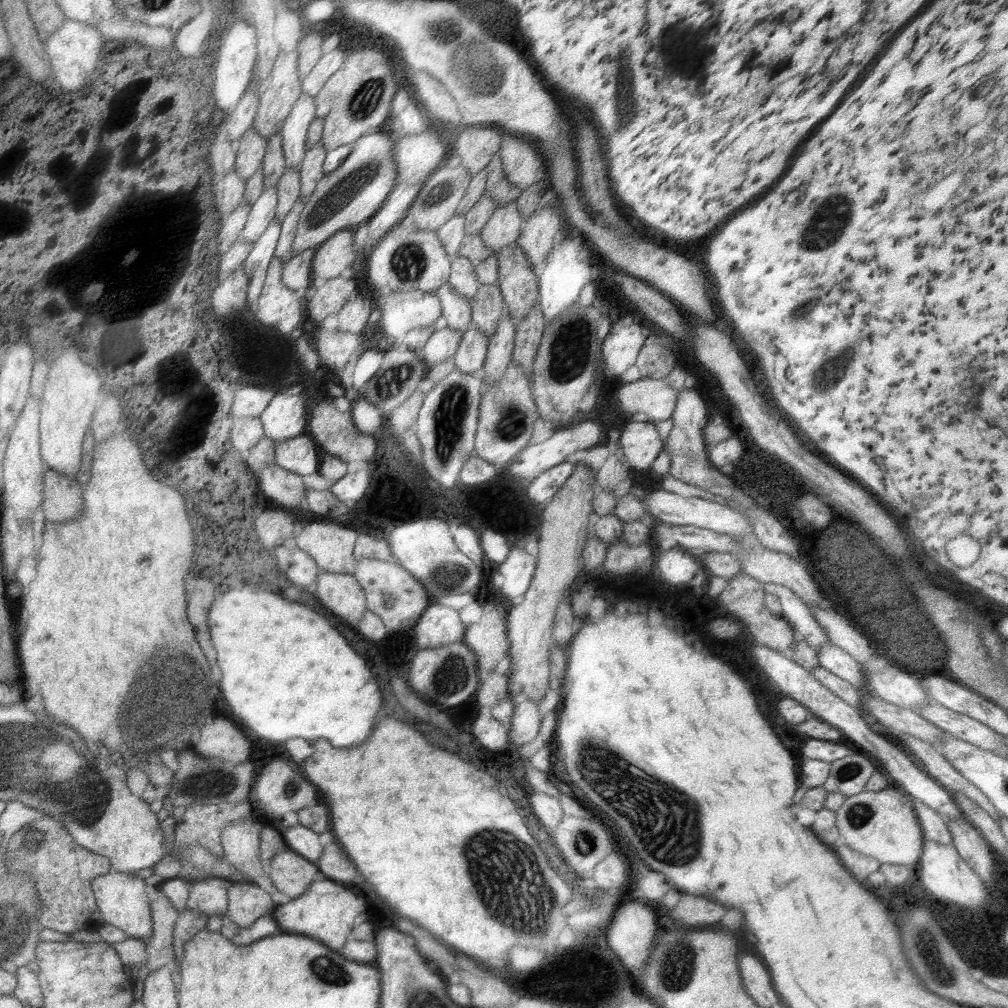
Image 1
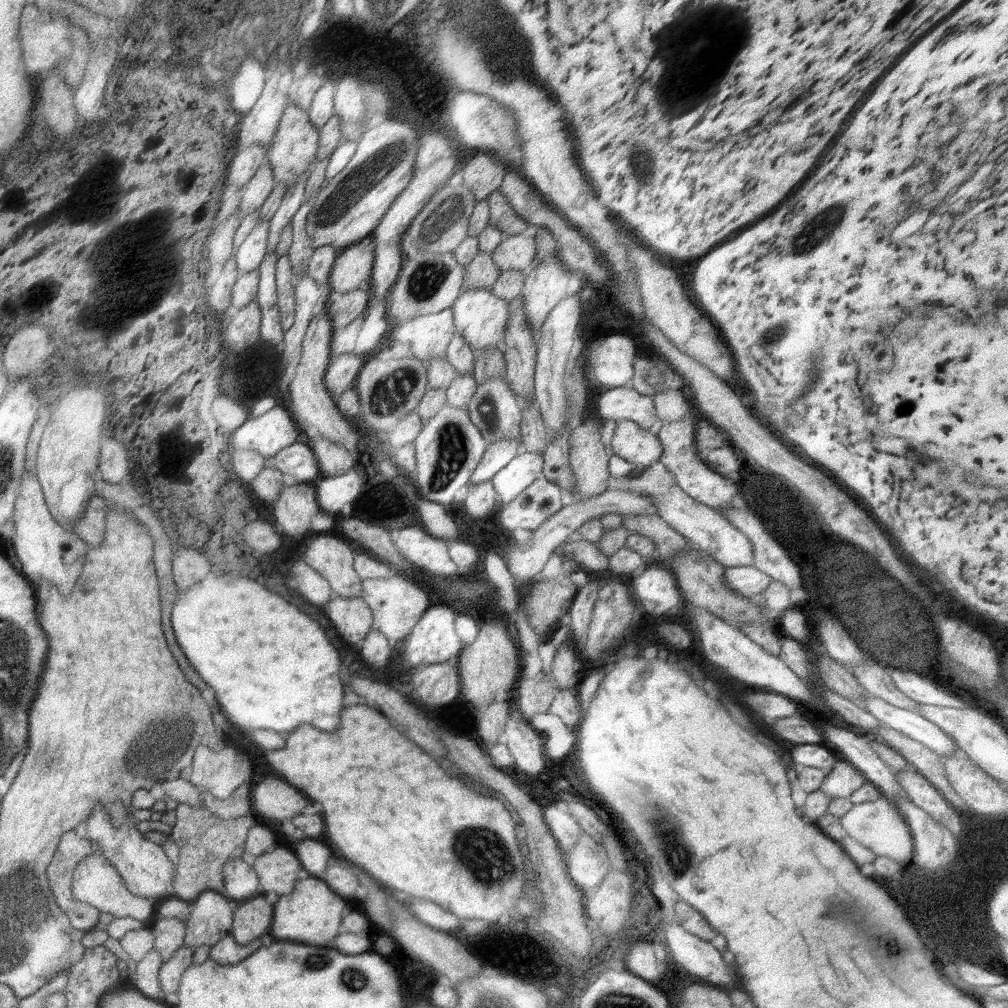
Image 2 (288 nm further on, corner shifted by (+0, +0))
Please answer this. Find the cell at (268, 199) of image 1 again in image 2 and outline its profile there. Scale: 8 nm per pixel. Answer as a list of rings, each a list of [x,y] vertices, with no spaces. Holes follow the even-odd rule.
[[[259,220],[257,226],[247,234],[243,244],[235,248],[235,264],[239,274],[247,274],[259,268],[261,260],[269,252],[267,238],[269,238],[269,220]]]

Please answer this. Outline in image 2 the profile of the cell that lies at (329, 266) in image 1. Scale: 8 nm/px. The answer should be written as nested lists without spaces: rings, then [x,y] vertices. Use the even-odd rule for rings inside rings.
[[[369,234],[363,240],[345,246],[337,252],[333,268],[329,272],[329,296],[325,300],[335,300],[345,292],[357,288],[361,280],[369,282],[373,260],[375,260],[375,236]]]

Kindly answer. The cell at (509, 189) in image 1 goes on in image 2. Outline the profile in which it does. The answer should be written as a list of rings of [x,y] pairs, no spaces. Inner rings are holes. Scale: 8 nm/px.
[[[499,190],[487,196],[487,204],[489,204],[489,224],[493,228],[499,228],[505,236],[521,234],[527,228],[527,222],[517,218],[517,212],[511,208],[507,198]]]

